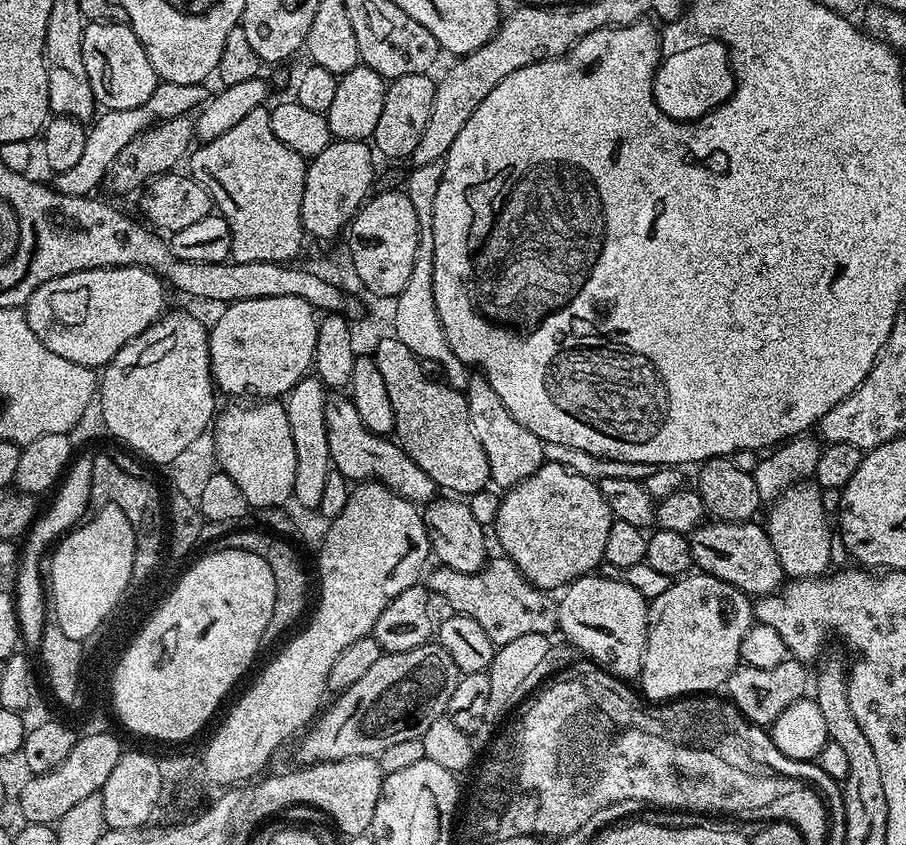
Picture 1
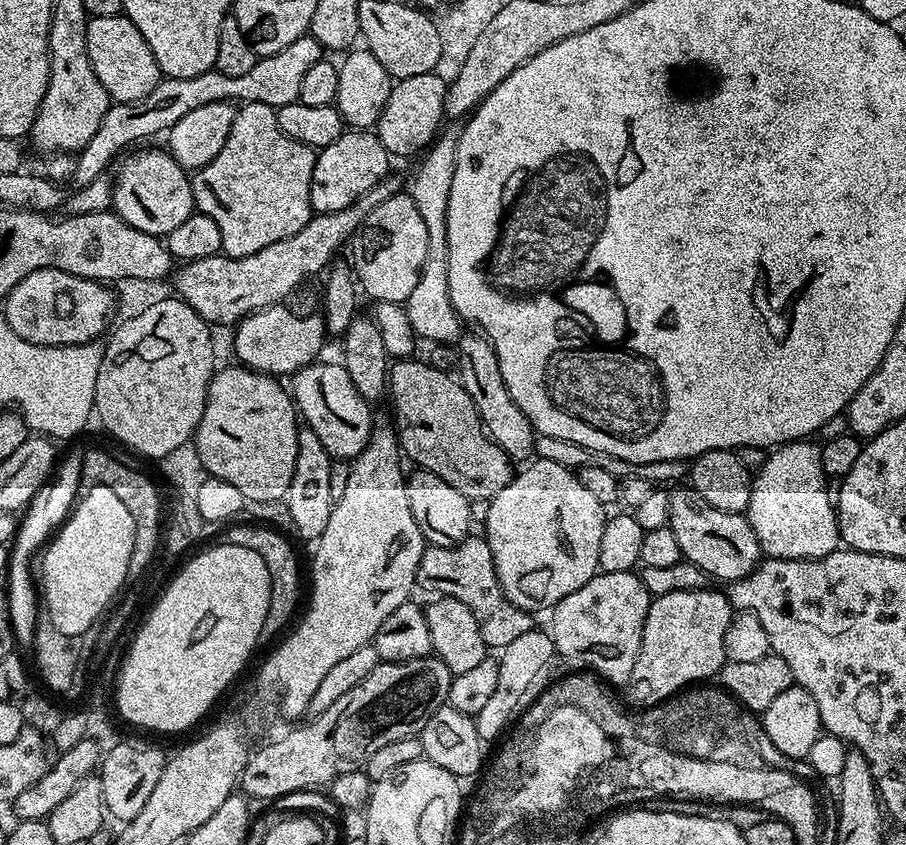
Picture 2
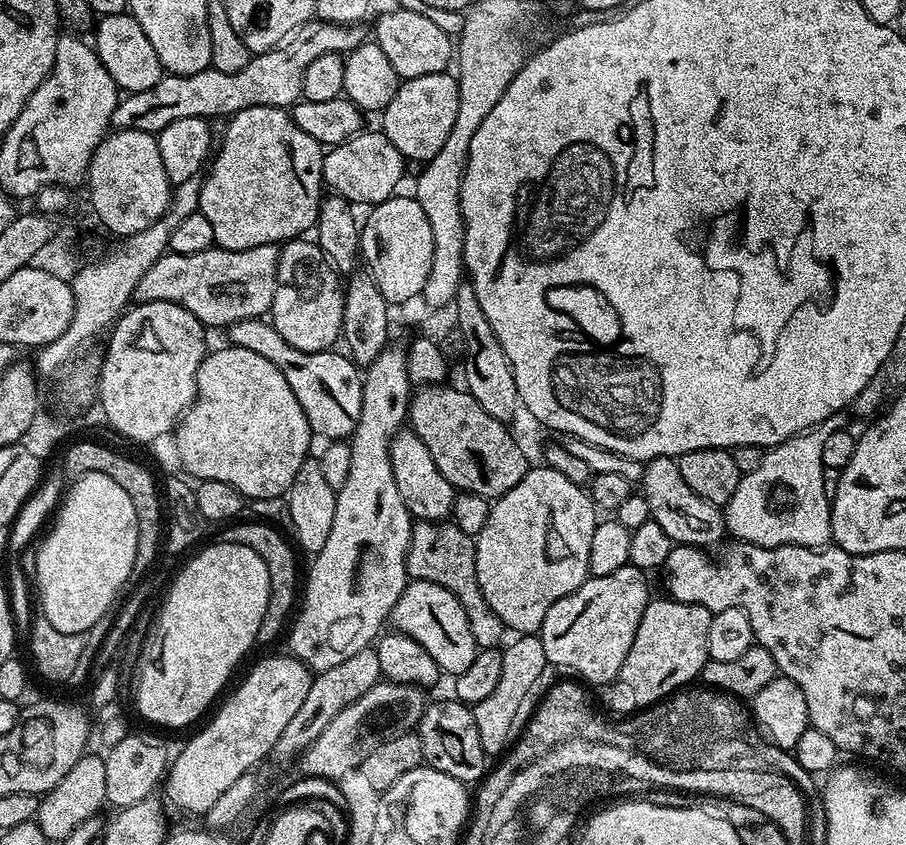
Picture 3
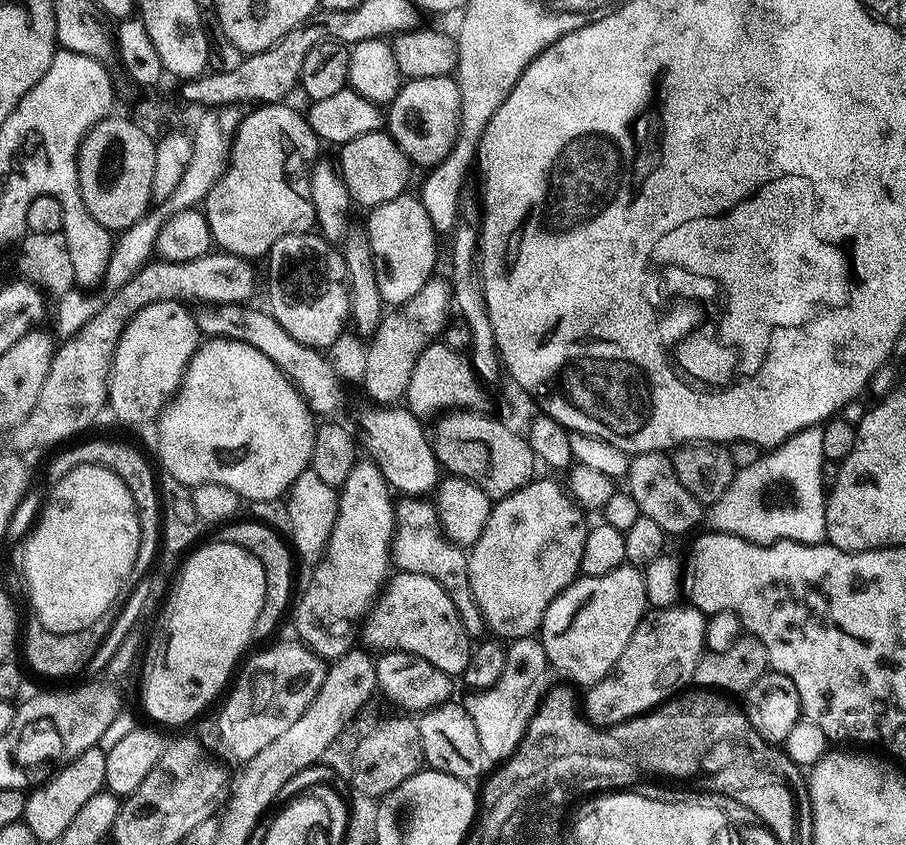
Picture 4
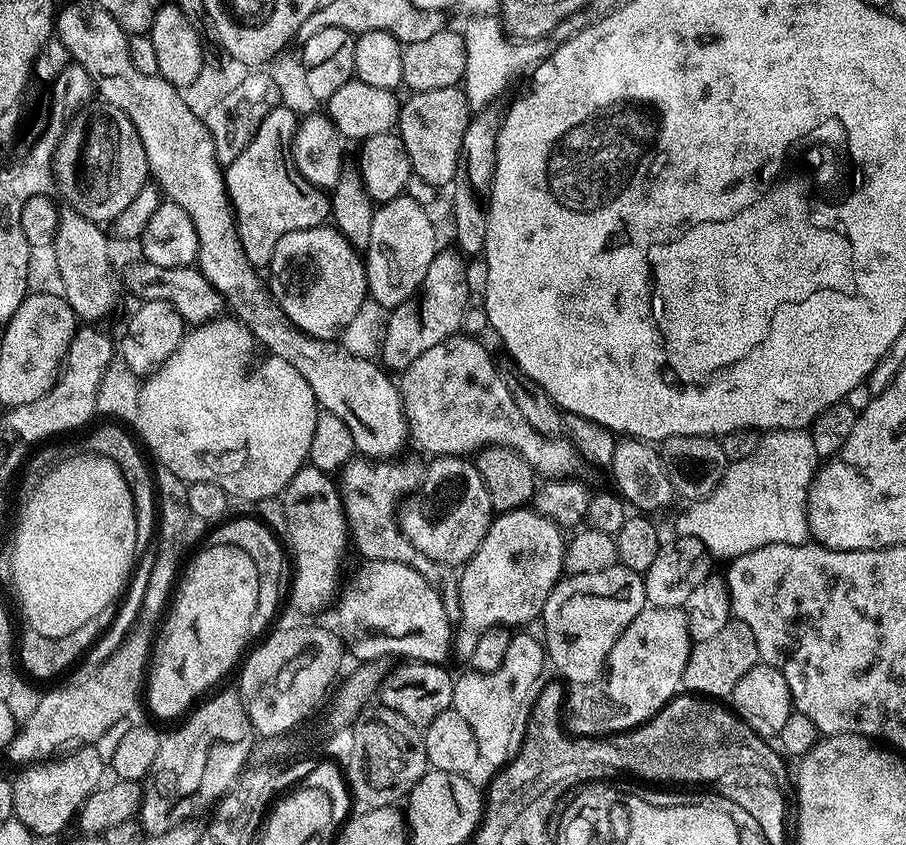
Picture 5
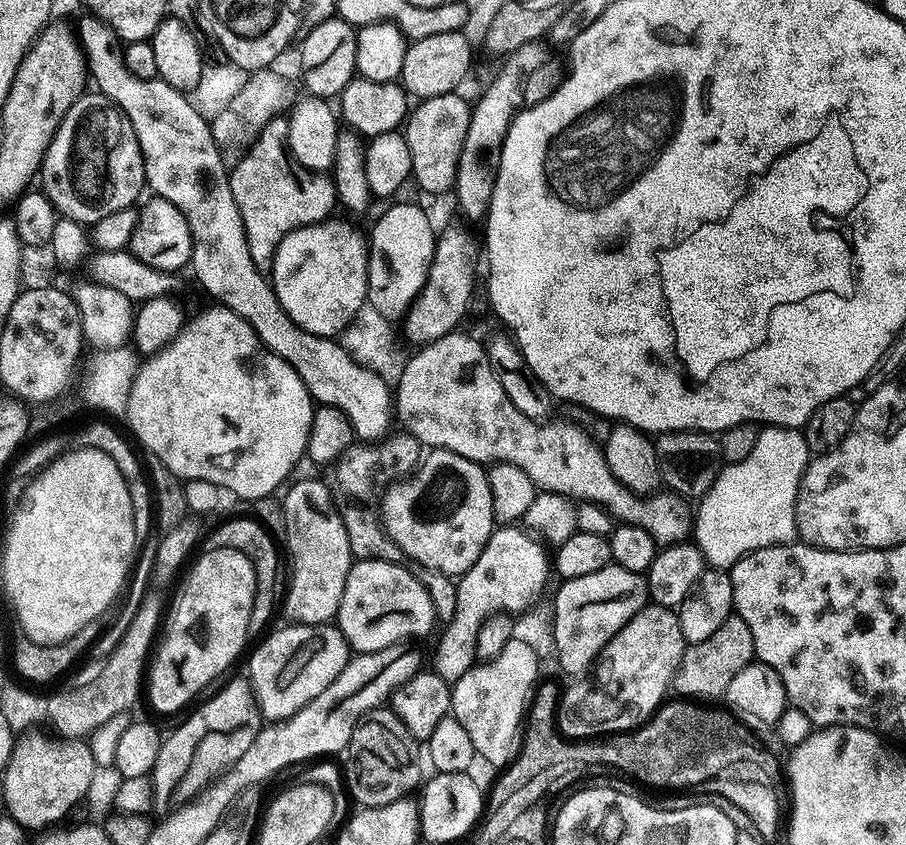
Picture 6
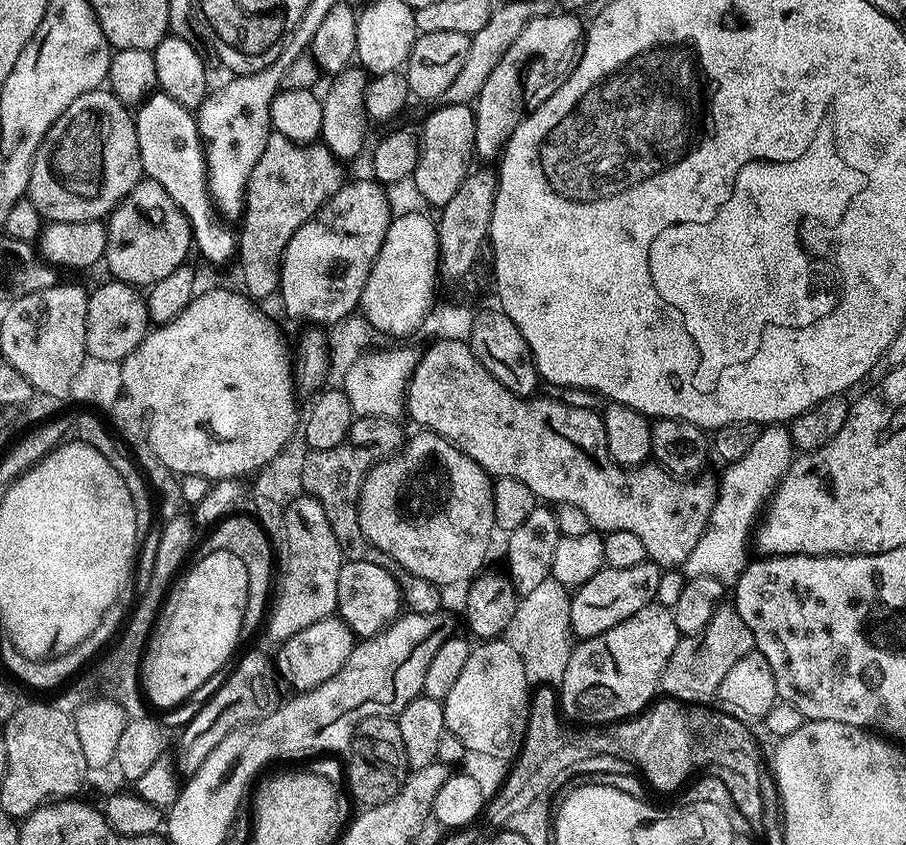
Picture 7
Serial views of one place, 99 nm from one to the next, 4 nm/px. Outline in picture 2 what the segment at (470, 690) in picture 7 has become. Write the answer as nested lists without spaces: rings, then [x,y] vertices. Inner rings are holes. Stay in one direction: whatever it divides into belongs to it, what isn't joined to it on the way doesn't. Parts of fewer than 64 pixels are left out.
[[[533,630],[514,638],[514,642],[499,653],[498,659],[498,687],[483,710],[474,717],[478,734],[485,742],[499,741],[509,725],[543,694],[553,679],[552,663],[557,663],[558,657],[551,635],[547,631]]]

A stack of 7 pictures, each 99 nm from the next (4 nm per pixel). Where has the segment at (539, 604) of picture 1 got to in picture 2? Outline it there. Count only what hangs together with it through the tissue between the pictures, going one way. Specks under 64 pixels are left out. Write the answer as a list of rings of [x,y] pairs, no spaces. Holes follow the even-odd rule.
[[[470,534],[454,546],[425,547],[422,562],[418,562],[416,588],[425,588],[428,592],[436,592],[432,594],[437,597],[449,596],[462,602],[462,606],[474,614],[474,622],[478,622],[478,634],[482,634],[485,649],[503,650],[514,642],[514,638],[533,631],[533,613],[523,612],[506,598],[496,577],[490,546],[483,535]]]

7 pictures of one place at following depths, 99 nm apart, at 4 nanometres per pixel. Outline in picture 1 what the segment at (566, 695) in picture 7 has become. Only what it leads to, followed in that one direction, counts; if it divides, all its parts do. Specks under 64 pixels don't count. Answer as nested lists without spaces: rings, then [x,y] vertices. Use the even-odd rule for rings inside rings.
[[[702,571],[695,574],[685,575],[675,582],[669,583],[666,594],[658,594],[648,605],[648,637],[646,638],[646,650],[644,651],[644,661],[640,667],[638,685],[644,691],[643,699],[648,702],[667,702],[675,700],[682,696],[693,694],[712,694],[717,691],[716,687],[723,685],[727,681],[729,672],[733,672],[741,663],[739,647],[742,646],[742,640],[754,625],[754,604],[747,594],[741,588],[730,586],[730,582],[722,582],[722,578],[708,576]]]

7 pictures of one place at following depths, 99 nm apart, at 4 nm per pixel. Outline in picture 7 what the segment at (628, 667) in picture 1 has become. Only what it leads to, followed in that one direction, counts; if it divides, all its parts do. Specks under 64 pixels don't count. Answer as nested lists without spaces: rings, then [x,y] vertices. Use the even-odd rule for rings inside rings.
[[[645,562],[638,566],[626,566],[626,570],[603,567],[594,578],[580,585],[571,593],[570,632],[576,638],[589,638],[626,622],[630,614],[638,614],[642,606],[653,603],[658,594],[661,567],[658,564]]]

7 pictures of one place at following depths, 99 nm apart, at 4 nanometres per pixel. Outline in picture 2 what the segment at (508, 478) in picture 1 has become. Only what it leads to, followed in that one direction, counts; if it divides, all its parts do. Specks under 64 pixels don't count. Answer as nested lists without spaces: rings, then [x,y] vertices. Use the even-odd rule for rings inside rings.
[[[476,330],[468,331],[465,331],[458,341],[460,385],[464,387],[466,394],[470,394],[480,415],[480,420],[484,423],[484,429],[488,432],[488,437],[498,446],[502,446],[502,450],[514,462],[527,461],[534,452],[532,423],[526,418],[526,414],[522,414],[522,410],[514,402],[514,398],[510,398],[510,390],[506,390],[506,382],[502,378],[498,354],[488,341],[488,337]]]

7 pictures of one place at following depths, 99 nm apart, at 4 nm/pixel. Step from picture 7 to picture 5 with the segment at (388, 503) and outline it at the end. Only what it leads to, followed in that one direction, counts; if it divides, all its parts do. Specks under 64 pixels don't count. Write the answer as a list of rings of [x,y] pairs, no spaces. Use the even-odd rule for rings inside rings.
[[[441,456],[431,463],[420,484],[420,492],[413,491],[405,504],[403,501],[398,528],[422,555],[437,560],[440,566],[463,566],[480,549],[482,538],[486,538],[492,525],[490,494],[471,459]]]

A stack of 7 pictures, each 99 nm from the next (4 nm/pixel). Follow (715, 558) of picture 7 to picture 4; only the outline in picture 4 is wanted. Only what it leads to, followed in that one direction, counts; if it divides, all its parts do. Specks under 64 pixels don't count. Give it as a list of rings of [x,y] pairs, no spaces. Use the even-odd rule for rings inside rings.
[[[817,426],[814,428],[803,428],[802,431],[794,433],[790,438],[786,438],[776,448],[767,449],[758,458],[758,462],[751,463],[750,466],[745,468],[738,468],[736,476],[730,482],[730,486],[726,486],[726,494],[722,494],[722,498],[718,498],[718,502],[714,502],[707,509],[706,520],[710,523],[711,531],[725,532],[731,536],[737,536],[743,540],[749,540],[752,544],[773,544],[779,540],[793,540],[799,544],[819,544],[825,539],[824,531],[826,530],[826,514],[824,513],[824,501],[826,499],[826,480],[824,484],[824,467],[826,461],[822,454],[822,427]]]

